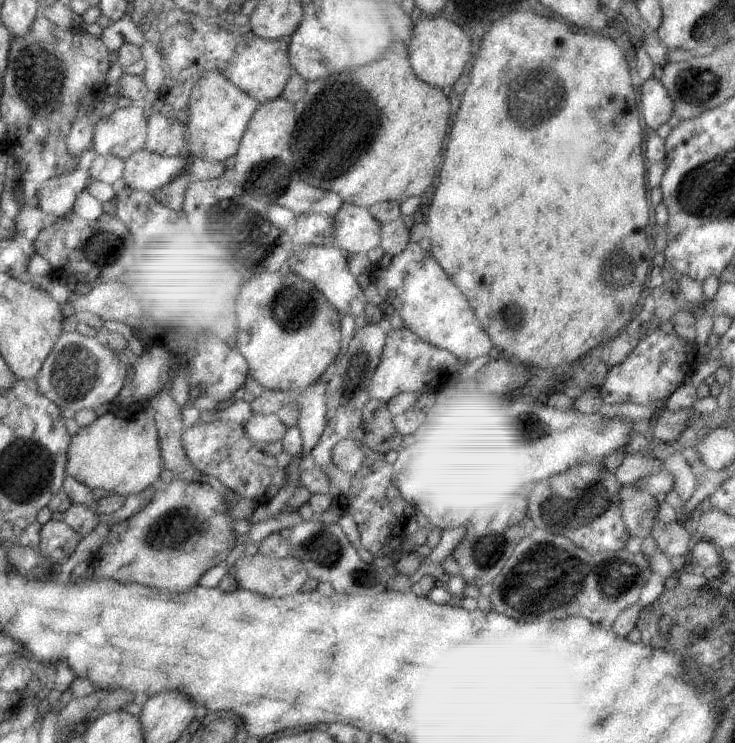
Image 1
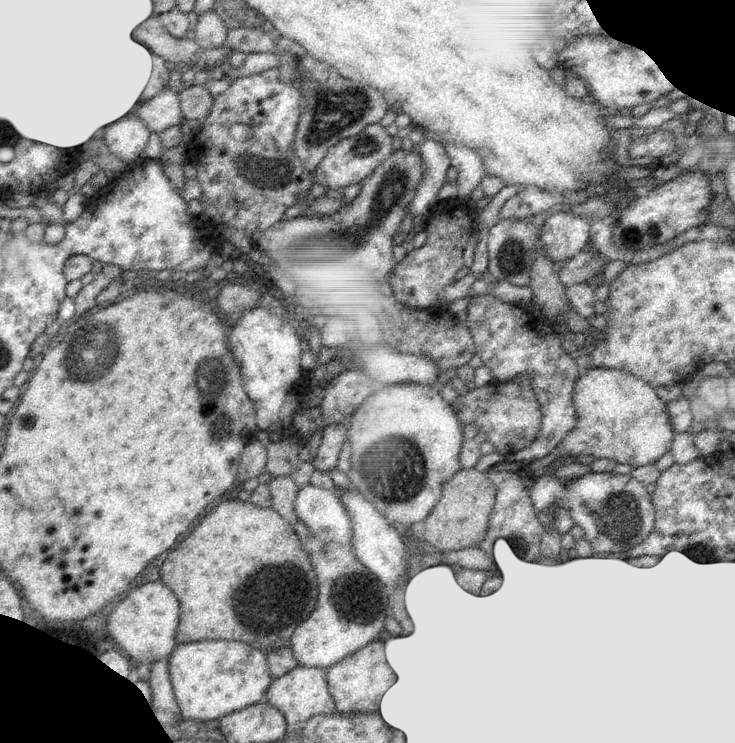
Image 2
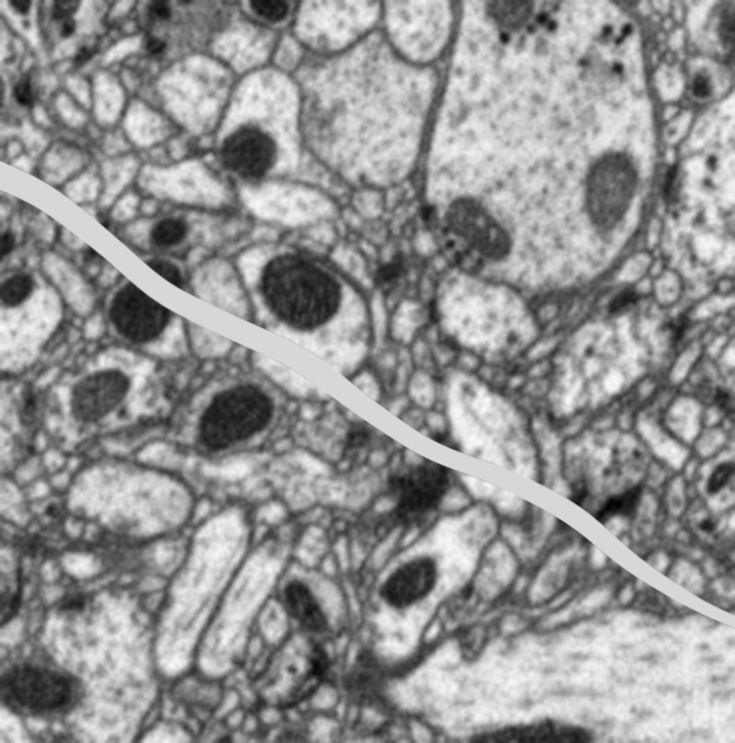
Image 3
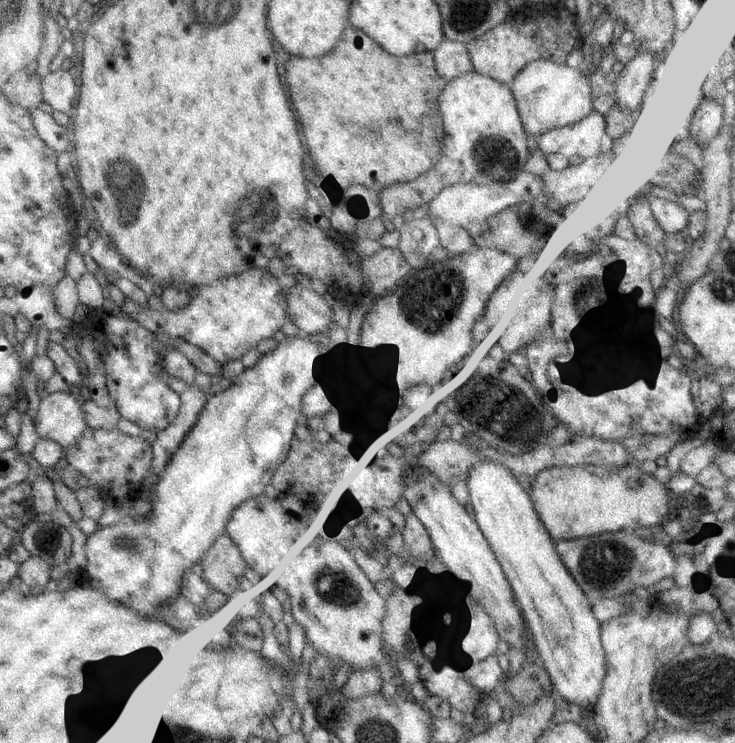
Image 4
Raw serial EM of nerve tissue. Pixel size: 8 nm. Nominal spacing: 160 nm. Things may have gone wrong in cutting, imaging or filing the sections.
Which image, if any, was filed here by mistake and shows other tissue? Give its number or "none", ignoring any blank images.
none

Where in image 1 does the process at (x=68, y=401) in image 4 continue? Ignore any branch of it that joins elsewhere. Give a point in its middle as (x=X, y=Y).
(x=719, y=448)

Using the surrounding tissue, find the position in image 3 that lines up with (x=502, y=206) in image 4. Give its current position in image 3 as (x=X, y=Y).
(x=236, y=197)

